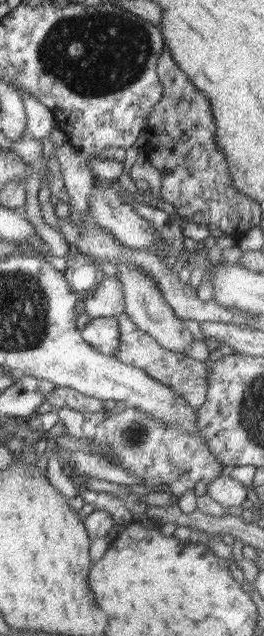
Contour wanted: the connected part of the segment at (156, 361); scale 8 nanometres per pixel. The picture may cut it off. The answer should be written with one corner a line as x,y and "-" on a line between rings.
124,312
116,317
119,322
119,347
116,349
115,357
124,364
140,368
148,373
156,382
171,388
178,396
181,396
188,407
200,408
206,400
207,370
204,362
196,360
184,353
177,353
164,348
157,343
152,336
141,331
134,321

